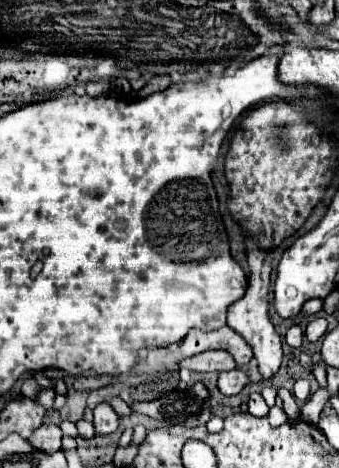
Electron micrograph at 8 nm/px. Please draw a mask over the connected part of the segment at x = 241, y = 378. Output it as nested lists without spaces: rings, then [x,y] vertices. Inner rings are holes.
[[[231,369],[231,371],[221,371],[219,373],[219,383],[217,387],[225,395],[237,395],[245,385],[249,383],[249,375],[243,369]]]

